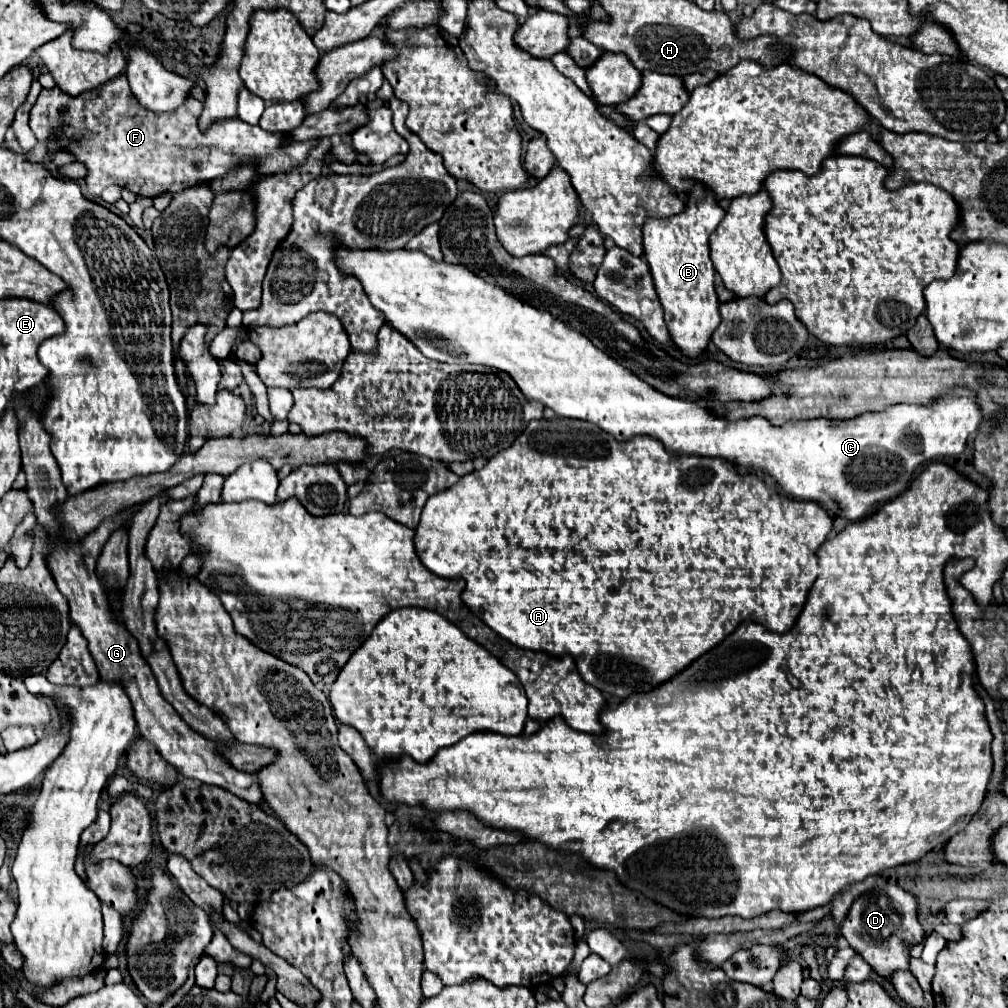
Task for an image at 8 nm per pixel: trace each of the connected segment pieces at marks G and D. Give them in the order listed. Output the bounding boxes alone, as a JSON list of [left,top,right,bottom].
[[48,505,262,804],[840,884,924,976]]

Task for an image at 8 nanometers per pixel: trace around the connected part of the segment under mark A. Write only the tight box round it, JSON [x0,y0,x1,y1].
[414,418,832,698]

